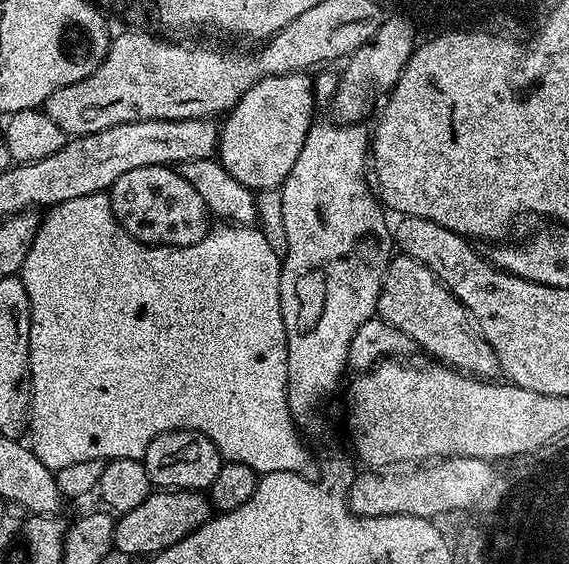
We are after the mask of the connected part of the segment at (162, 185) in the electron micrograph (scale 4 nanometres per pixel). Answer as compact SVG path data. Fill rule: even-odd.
M150 165L125 171L125 175L111 186L109 196L120 224L146 245L189 247L201 243L209 232L205 199L197 195L197 187L193 187L178 168L170 165Z

